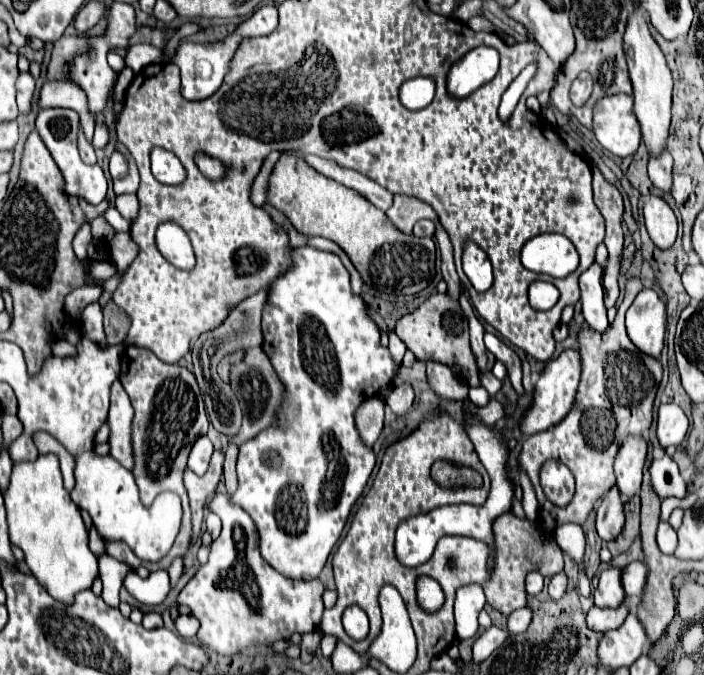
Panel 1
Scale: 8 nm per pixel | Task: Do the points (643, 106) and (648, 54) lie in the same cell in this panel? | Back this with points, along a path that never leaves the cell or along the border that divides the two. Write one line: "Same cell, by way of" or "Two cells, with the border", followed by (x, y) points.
Same cell, by way of (644, 105)

